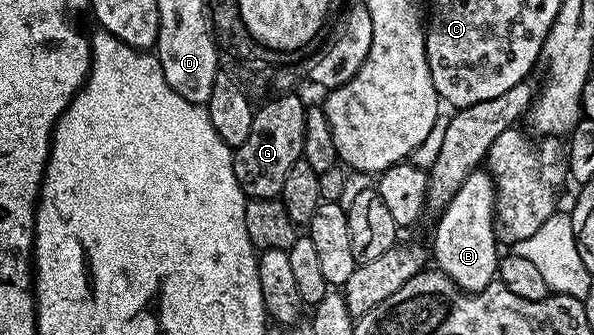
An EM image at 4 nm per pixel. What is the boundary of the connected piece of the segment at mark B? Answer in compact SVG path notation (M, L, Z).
M486 169L471 171L465 184L457 188L457 196L449 200L449 204L438 218L439 223L435 226L435 254L433 250L433 262L437 269L445 276L449 276L449 280L453 280L460 290L469 294L476 294L477 291L485 289L489 283L496 281L501 246L495 236L495 182Z

